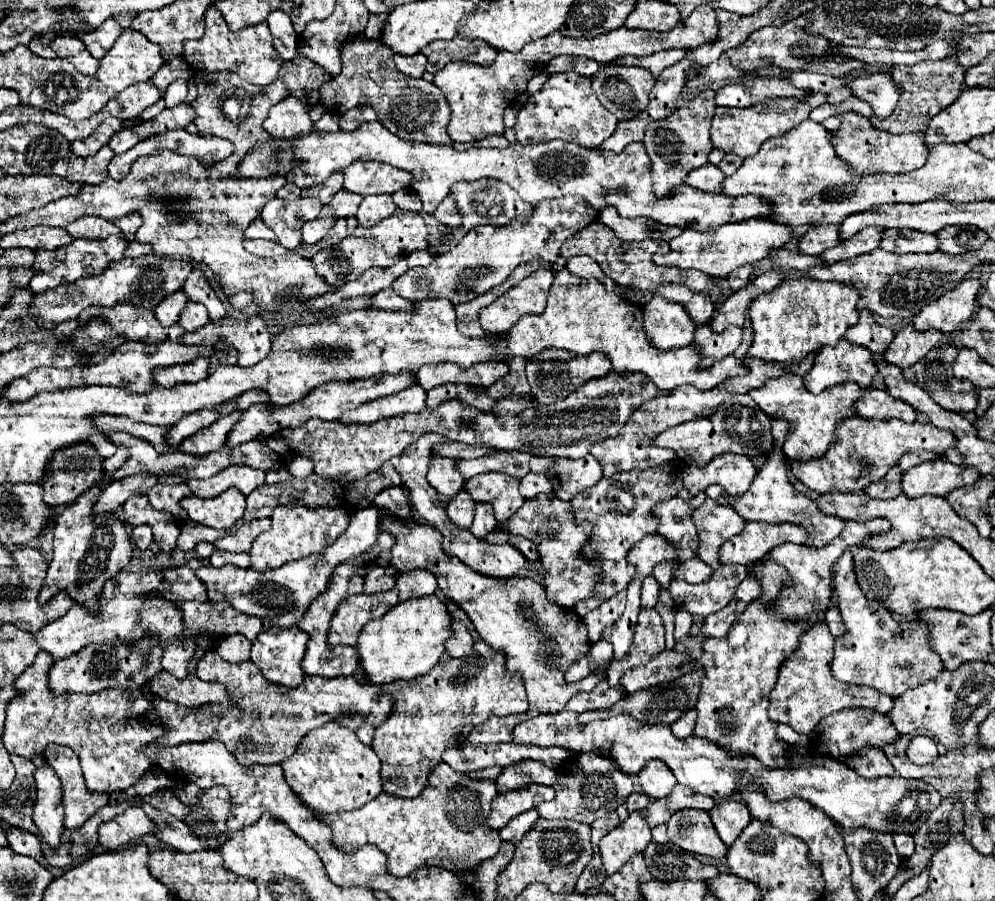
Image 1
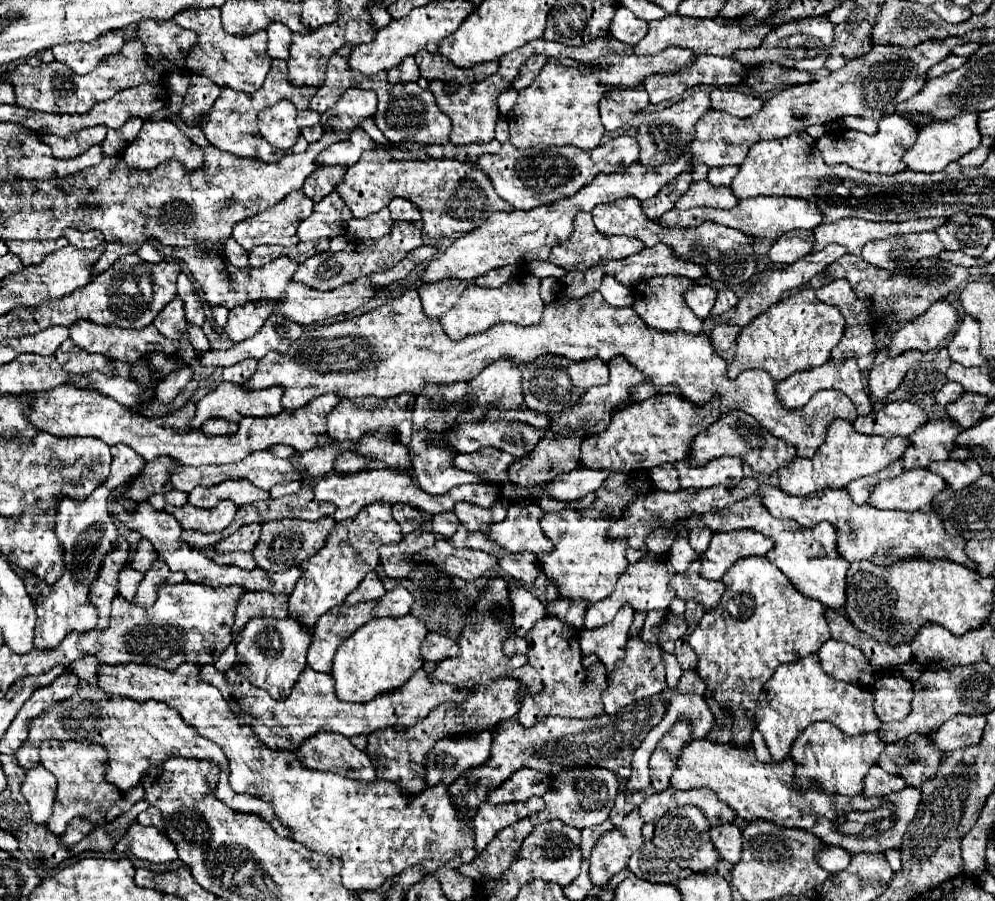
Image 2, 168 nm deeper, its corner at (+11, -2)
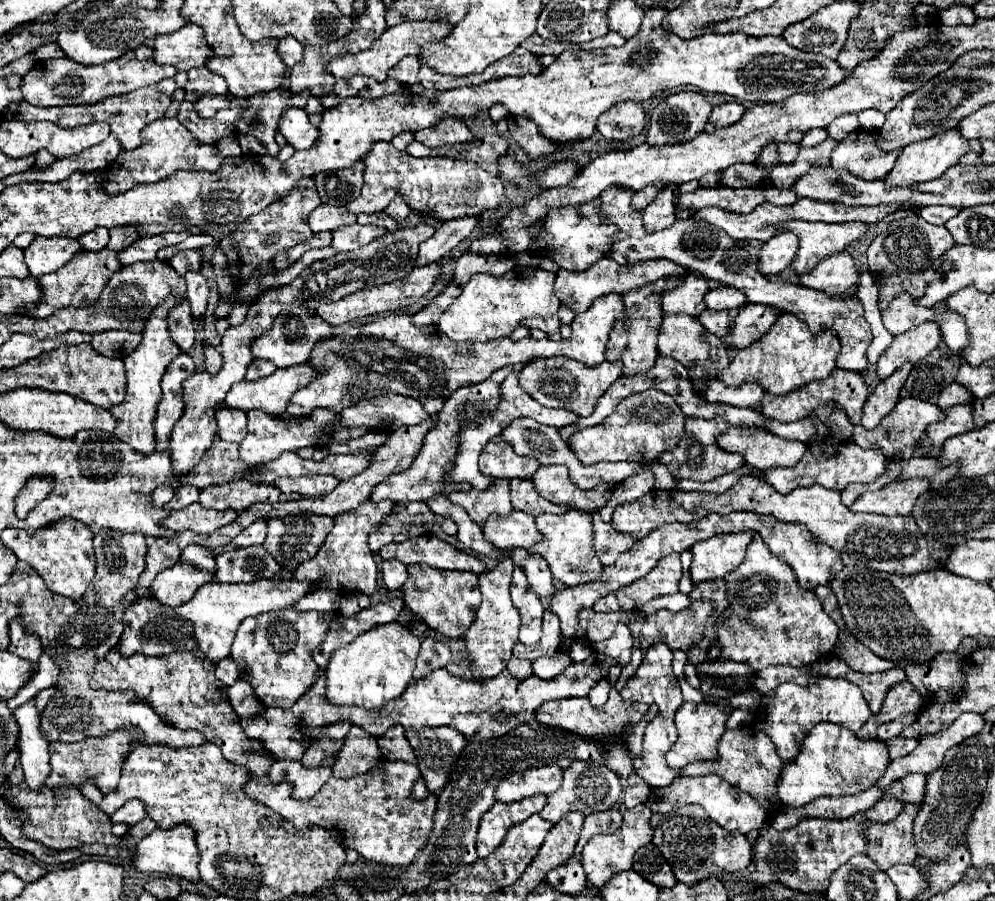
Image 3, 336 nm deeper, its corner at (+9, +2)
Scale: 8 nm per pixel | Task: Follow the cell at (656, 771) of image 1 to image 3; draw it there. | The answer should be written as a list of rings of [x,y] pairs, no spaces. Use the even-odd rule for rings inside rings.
[[[683,702],[683,706],[677,710],[677,716],[675,716],[679,738],[673,744],[673,748],[667,752],[667,764],[671,768],[685,768],[689,762],[697,762],[697,760],[717,762],[719,760],[717,744],[725,732],[727,718],[733,710],[735,710],[733,706],[709,706],[709,704]]]

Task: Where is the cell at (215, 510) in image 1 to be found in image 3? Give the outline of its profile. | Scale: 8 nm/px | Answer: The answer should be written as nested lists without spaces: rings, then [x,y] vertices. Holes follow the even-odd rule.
[[[191,504],[183,510],[173,510],[163,522],[161,526],[173,530],[173,532],[181,532],[181,530],[193,530],[197,534],[211,534],[221,526],[231,524],[237,518],[235,510],[207,510],[201,504]]]

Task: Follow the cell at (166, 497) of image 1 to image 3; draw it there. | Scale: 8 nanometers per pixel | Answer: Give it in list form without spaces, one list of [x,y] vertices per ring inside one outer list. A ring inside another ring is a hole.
[[[179,486],[175,490],[175,496],[171,498],[171,502],[165,506],[165,510],[179,510],[179,508],[185,508],[193,502],[197,502],[199,498],[199,488],[193,488],[193,486]]]

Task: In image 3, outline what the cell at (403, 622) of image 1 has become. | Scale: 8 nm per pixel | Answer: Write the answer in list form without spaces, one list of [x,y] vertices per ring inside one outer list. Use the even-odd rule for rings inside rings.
[[[383,624],[381,628],[373,628],[373,632],[365,632],[365,636],[357,636],[349,646],[337,648],[325,670],[325,686],[327,700],[331,704],[355,704],[369,710],[377,710],[389,700],[401,696],[411,682],[411,674],[415,668],[415,658],[421,642],[411,634],[407,626]]]

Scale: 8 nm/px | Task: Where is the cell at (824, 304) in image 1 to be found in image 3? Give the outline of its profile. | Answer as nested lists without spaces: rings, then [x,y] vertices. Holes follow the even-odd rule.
[[[781,314],[777,318],[777,324],[757,340],[757,344],[739,350],[737,356],[731,360],[731,364],[717,374],[717,380],[721,380],[725,386],[741,386],[745,382],[759,384],[767,394],[783,396],[789,394],[801,386],[807,386],[813,380],[825,380],[835,370],[835,358],[837,358],[837,344],[835,336],[813,336],[801,320],[793,314]]]

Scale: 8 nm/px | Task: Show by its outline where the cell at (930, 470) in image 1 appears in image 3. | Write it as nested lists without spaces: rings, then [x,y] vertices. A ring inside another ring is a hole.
[[[895,480],[877,492],[865,492],[851,504],[851,512],[871,512],[883,516],[911,514],[915,500],[929,490],[929,480]]]

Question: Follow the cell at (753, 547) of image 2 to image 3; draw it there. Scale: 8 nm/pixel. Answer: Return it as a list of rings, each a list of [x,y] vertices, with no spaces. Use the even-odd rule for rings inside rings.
[[[741,532],[733,536],[713,536],[713,540],[693,544],[691,582],[699,584],[707,580],[721,580],[725,574],[733,572],[733,568],[737,568],[745,558],[751,538],[751,532]]]

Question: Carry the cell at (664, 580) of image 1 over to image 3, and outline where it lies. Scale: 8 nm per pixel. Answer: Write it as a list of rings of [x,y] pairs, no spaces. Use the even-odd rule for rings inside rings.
[[[679,554],[667,556],[657,564],[645,580],[637,580],[625,588],[619,588],[617,592],[611,592],[605,596],[605,600],[597,600],[593,604],[595,612],[621,612],[637,608],[637,604],[645,604],[657,596],[679,592],[679,580],[681,580],[681,560]]]

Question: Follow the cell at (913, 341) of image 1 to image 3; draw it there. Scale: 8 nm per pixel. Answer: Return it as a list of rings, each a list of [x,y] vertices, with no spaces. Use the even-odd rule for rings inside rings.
[[[903,364],[897,372],[893,372],[893,376],[889,376],[889,380],[879,382],[875,392],[869,396],[869,400],[863,406],[861,424],[865,428],[869,430],[877,428],[877,424],[895,408],[895,404],[899,402],[899,390],[907,380],[909,370],[911,370],[911,364]]]

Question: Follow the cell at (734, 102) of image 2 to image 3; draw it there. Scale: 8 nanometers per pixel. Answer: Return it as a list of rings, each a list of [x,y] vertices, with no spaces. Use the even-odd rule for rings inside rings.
[[[737,102],[715,106],[707,124],[705,124],[705,132],[715,132],[719,128],[727,128],[727,126],[735,124],[737,120],[741,120],[743,112],[745,112],[745,106],[741,106]]]

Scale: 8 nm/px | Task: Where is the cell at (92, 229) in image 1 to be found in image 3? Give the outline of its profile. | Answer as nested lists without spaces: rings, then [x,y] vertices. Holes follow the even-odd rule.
[[[97,228],[95,232],[89,232],[89,234],[81,236],[79,242],[81,242],[81,246],[83,246],[87,252],[99,252],[99,250],[103,250],[103,248],[107,246],[107,242],[109,242],[109,232],[107,232],[107,228]]]

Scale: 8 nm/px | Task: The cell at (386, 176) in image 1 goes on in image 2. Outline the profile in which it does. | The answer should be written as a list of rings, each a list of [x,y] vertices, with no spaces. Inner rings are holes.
[[[377,150],[365,152],[357,164],[349,166],[343,180],[335,186],[335,192],[345,200],[355,218],[363,218],[389,204],[391,198],[407,198],[421,210],[423,234],[437,244],[441,238],[461,236],[479,228],[493,212],[511,210],[511,204],[499,200],[491,188],[491,180],[469,162],[457,160],[395,160],[391,154]]]

